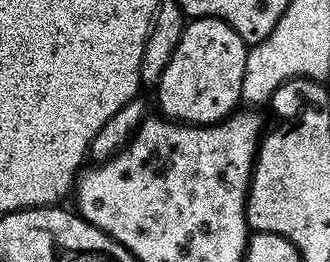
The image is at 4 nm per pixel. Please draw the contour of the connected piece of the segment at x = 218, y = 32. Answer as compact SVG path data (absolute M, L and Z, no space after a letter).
M220 18L190 19L184 25L181 40L177 40L177 48L157 83L162 117L169 118L172 122L186 122L188 126L212 126L215 122L230 118L243 96L248 49L248 43L243 42L241 36L237 36L237 32L233 32L233 28Z

